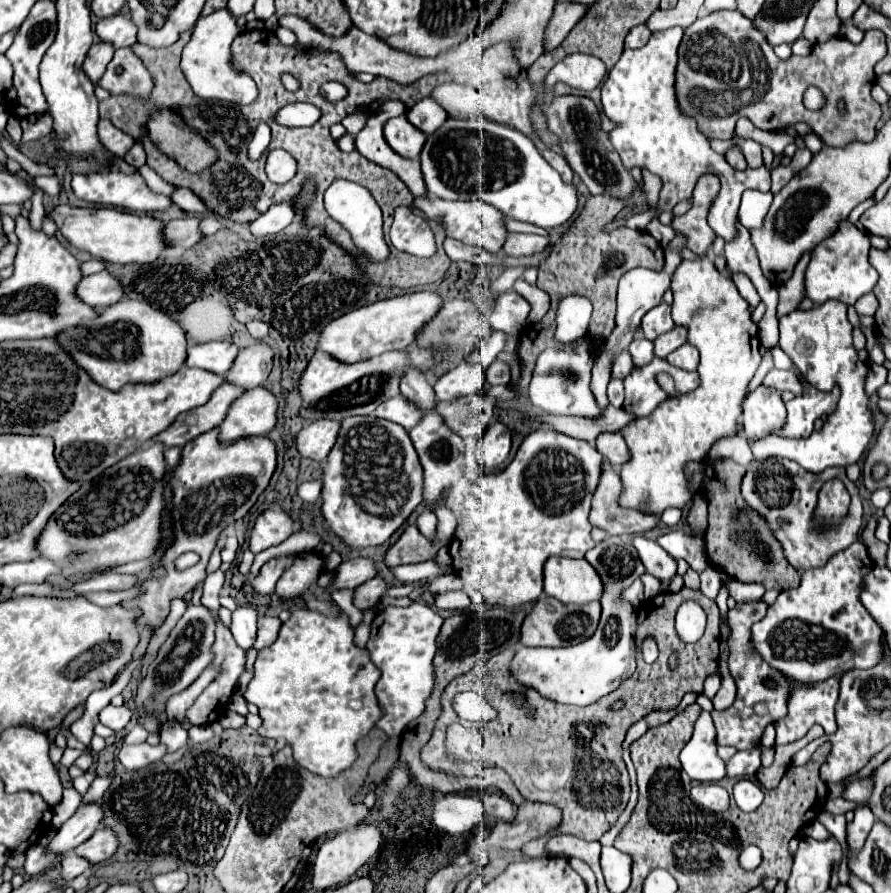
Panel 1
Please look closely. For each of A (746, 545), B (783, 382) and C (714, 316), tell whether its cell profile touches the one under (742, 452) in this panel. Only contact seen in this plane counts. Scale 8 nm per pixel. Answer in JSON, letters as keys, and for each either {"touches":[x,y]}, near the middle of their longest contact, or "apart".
{"A":{"touches":[729,457]},"B":"apart","C":{"touches":[718,440]}}

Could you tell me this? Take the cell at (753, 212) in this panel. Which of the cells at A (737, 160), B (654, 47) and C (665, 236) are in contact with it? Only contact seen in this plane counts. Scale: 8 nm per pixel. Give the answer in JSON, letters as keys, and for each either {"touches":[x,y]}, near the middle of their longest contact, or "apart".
{"A":"apart","B":{"touches":[742,194]},"C":"apart"}

